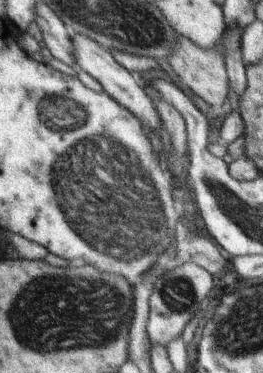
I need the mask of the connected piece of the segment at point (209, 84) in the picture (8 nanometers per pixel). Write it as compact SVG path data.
M224 35L218 42L218 46L208 48L208 50L198 48L188 38L180 36L180 40L176 42L176 48L172 50L167 62L172 66L172 70L178 75L183 85L186 85L191 92L212 107L222 108L229 90L226 62L224 62Z

